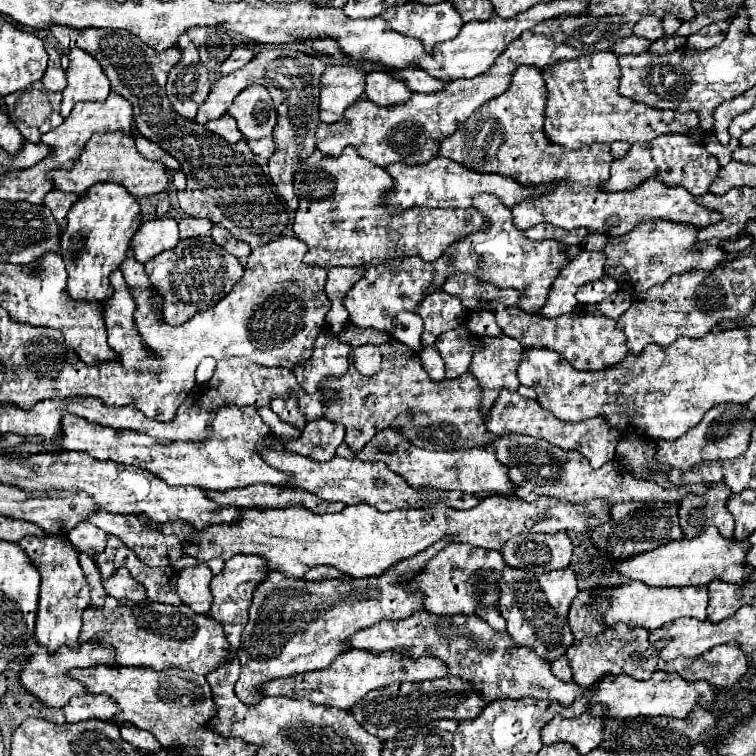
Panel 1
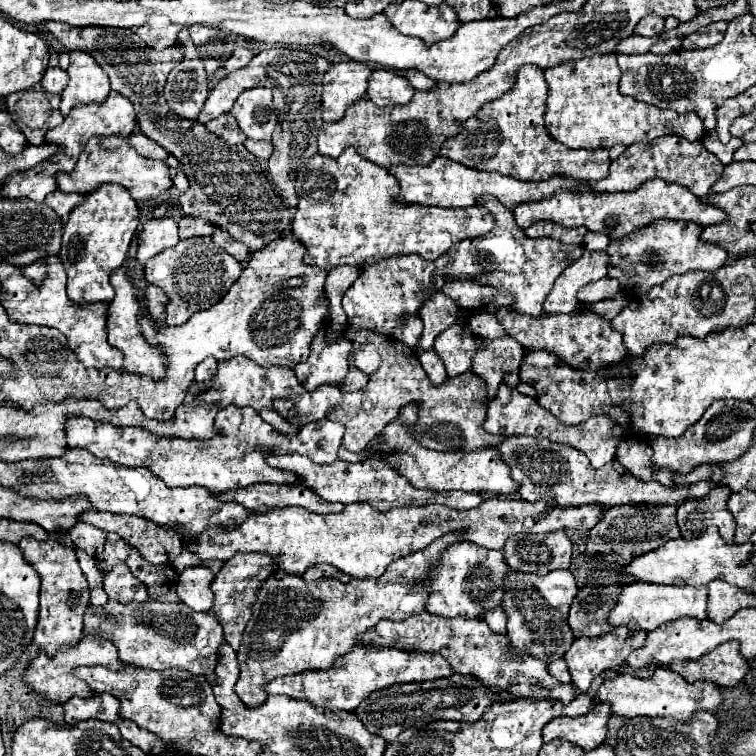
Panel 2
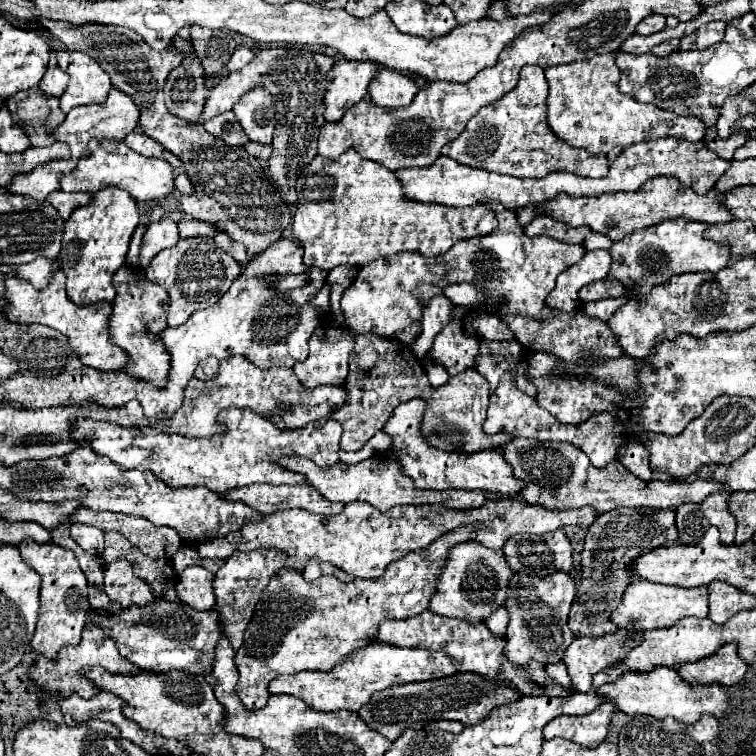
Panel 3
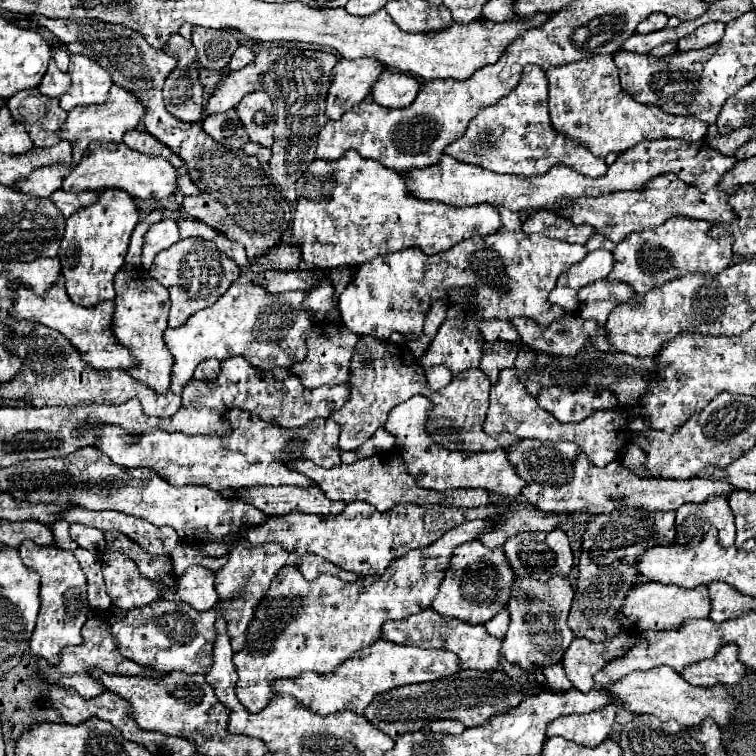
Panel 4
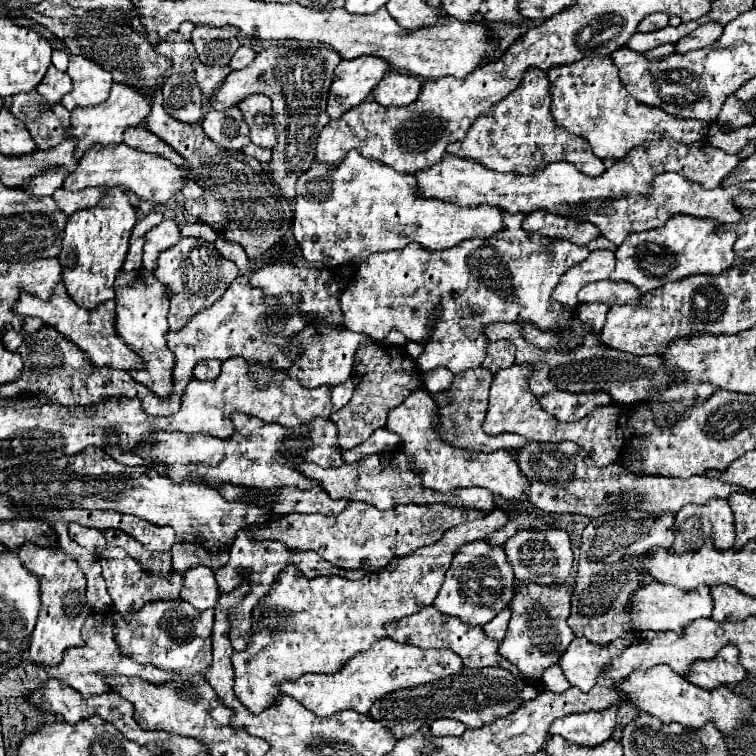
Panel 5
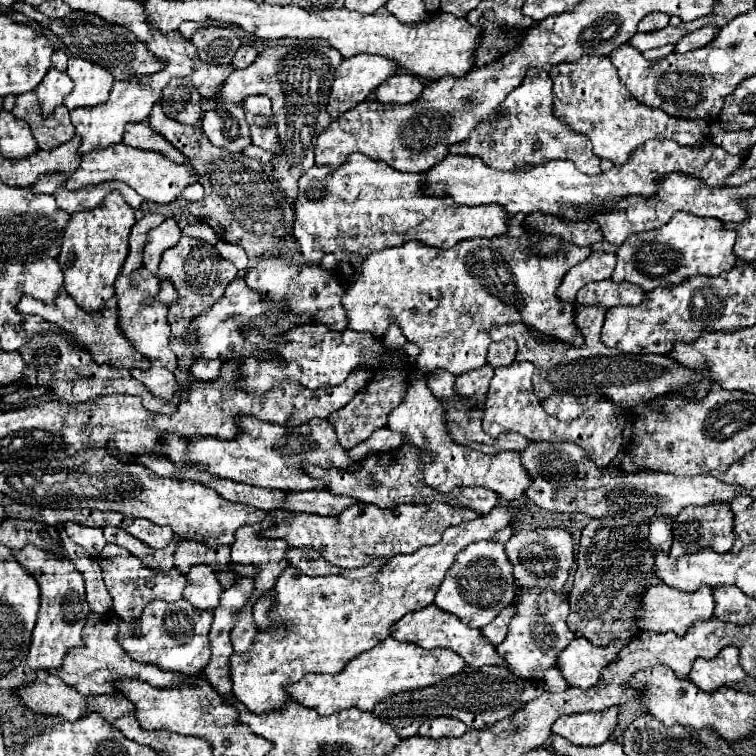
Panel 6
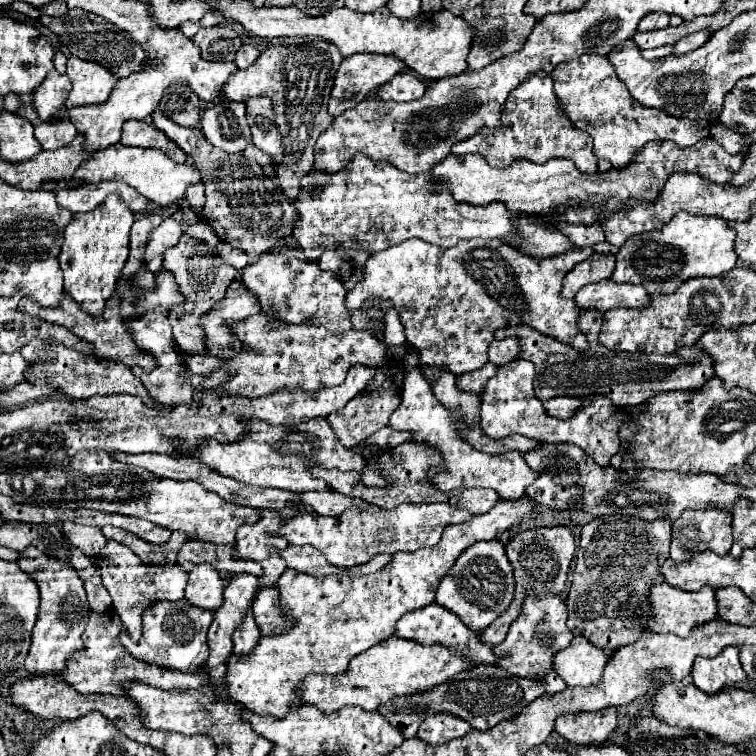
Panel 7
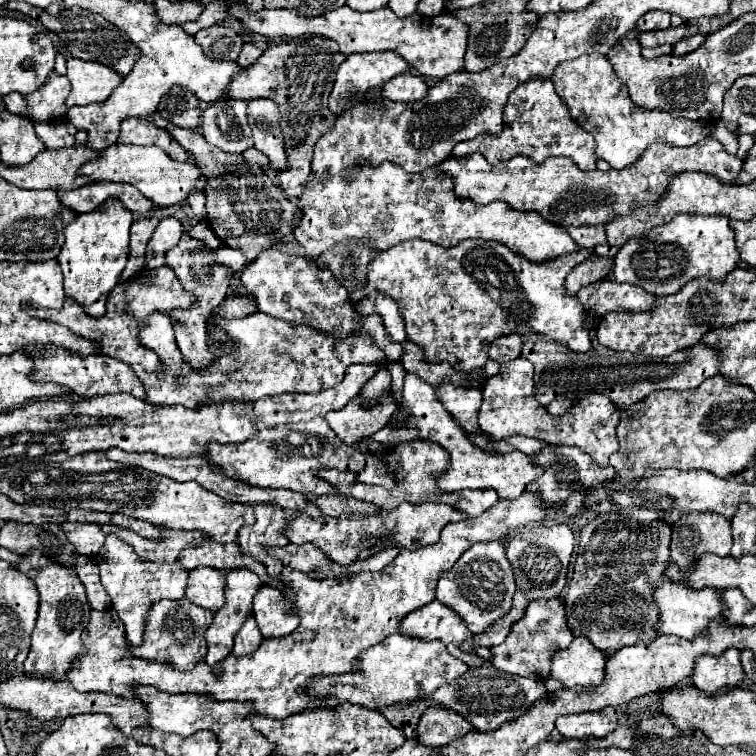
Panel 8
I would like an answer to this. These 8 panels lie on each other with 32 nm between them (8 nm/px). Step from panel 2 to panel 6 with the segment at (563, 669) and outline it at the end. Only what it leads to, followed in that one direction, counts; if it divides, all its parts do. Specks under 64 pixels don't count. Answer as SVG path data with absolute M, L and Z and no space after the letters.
M550 668L546 674L544 674L544 688L548 692L562 692L568 688L568 682L562 680L560 672L556 672L556 668Z

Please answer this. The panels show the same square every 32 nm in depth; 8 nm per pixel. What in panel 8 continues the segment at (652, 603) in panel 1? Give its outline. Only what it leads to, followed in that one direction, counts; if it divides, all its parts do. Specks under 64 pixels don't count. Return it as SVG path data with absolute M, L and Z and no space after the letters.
M664 582L664 584L654 588L654 598L656 598L658 608L660 608L662 628L658 626L658 630L662 630L662 634L674 634L674 636L692 640L692 636L706 632L708 624L714 622L714 620L730 624L728 620L724 620L724 614L720 612L720 592L714 590L714 588L696 590L696 588L690 588L686 584Z

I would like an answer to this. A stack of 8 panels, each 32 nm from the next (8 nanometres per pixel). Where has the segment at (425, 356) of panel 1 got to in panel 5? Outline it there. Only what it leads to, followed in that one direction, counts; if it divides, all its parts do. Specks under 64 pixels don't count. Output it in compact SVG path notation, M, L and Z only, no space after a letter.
M436 368L424 374L424 386L432 392L432 394L440 394L440 392L448 392L448 388L452 386L454 374L448 372L446 368Z

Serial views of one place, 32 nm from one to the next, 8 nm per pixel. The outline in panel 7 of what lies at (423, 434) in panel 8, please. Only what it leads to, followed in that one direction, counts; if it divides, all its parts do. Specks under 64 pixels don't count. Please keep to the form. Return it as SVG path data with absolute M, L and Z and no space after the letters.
M412 370L404 378L402 386L402 402L390 416L390 428L394 430L410 430L416 442L430 444L444 454L444 468L432 470L428 474L430 482L436 484L442 492L452 492L458 488L492 488L498 492L502 500L518 500L524 490L536 480L536 472L532 472L520 452L504 452L500 456L484 454L472 448L462 436L458 436L450 412L432 396L432 386L424 380L420 370Z

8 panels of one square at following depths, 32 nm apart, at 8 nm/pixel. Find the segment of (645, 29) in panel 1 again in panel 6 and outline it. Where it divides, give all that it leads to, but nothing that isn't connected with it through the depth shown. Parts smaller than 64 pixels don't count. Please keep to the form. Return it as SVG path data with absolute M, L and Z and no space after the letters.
M654 12L644 16L644 20L638 24L638 32L652 32L652 30L662 30L664 26L668 26L670 16L662 14L662 12Z

